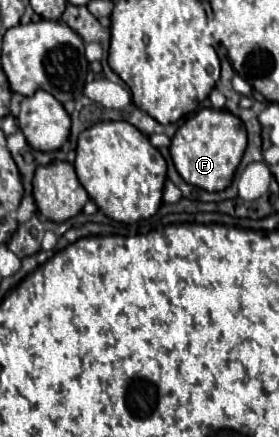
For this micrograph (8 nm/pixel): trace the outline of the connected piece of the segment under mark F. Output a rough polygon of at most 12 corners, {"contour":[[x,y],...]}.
{"contour":[[200,109],[172,137],[186,183],[224,191],[246,149],[244,123]]}

